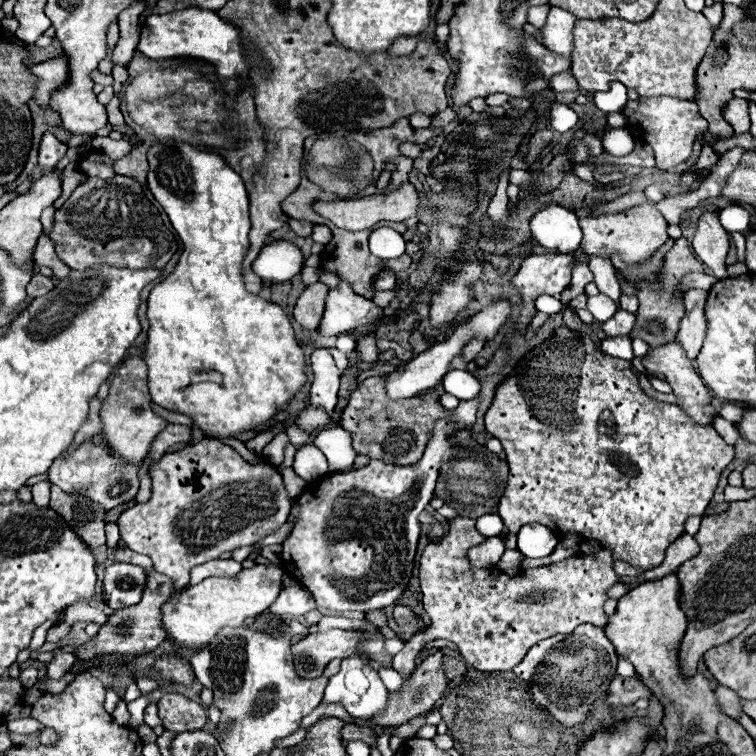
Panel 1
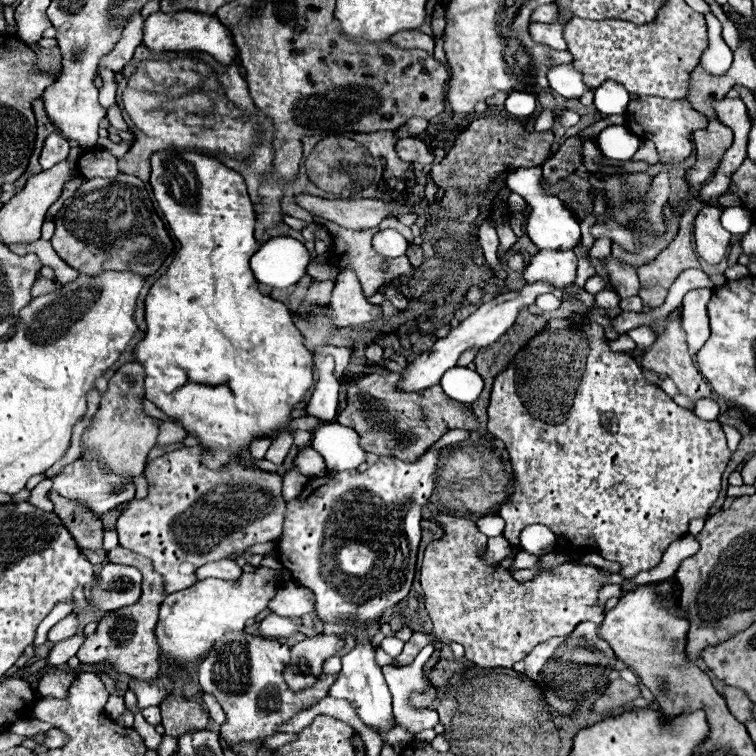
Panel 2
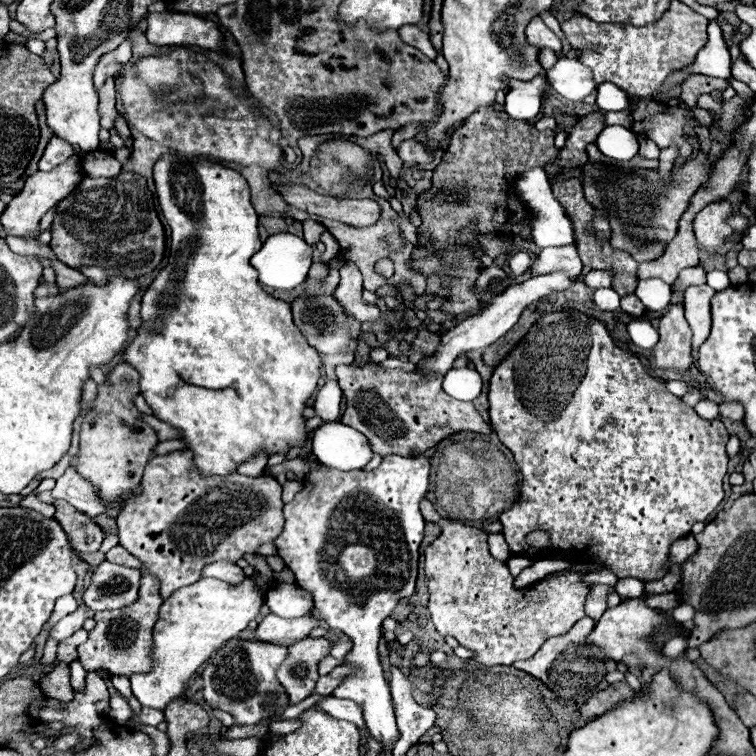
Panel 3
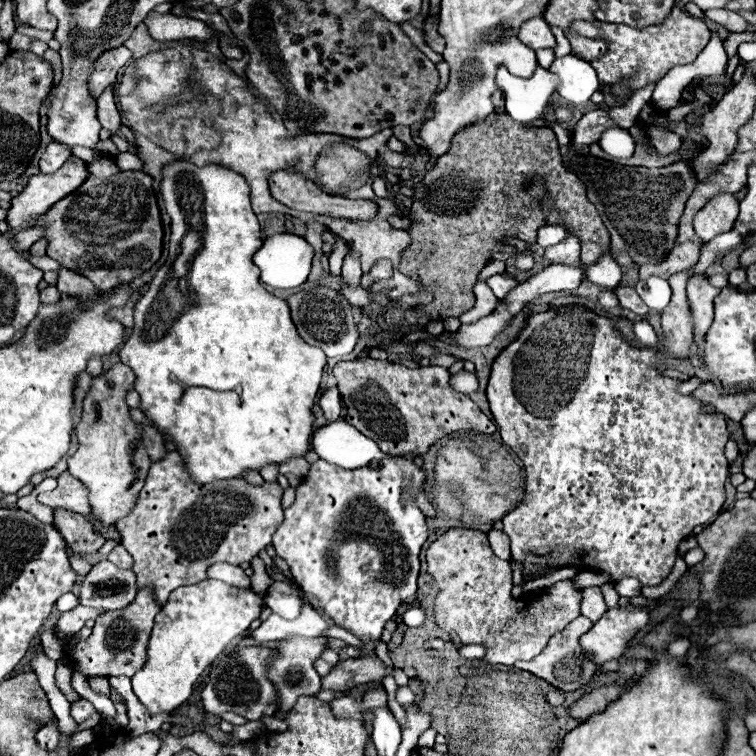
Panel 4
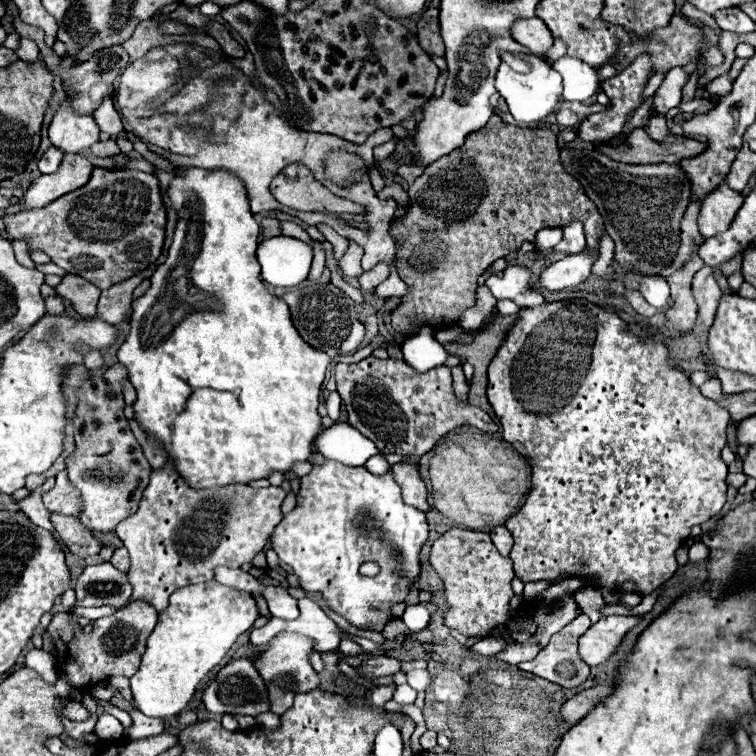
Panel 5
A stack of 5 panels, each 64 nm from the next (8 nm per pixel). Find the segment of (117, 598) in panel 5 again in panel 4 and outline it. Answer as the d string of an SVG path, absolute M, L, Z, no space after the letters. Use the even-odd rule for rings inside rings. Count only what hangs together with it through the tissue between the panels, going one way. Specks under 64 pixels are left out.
M104 560L92 566L92 570L80 582L80 604L104 610L120 610L128 606L136 596L134 572L122 570Z

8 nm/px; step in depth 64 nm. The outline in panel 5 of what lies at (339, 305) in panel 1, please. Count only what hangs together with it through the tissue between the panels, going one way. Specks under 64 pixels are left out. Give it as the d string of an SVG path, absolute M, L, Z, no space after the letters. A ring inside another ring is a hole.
M350 240L350 242L348 242L348 250L346 250L344 256L338 260L340 270L342 270L346 276L360 276L360 274L362 274L362 268L360 268L362 254L364 254L364 250L362 250L356 242Z

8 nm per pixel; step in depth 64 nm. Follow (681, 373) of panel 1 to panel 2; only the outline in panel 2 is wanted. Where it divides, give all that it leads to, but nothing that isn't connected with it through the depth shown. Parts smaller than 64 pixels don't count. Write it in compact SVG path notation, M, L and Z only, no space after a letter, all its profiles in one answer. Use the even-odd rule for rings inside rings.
M670 314L666 328L662 330L660 338L644 352L642 356L642 366L646 370L654 370L660 374L666 374L670 380L676 382L678 390L686 396L690 396L692 400L700 400L700 398L708 398L712 396L712 388L710 382L706 382L706 378L702 378L702 374L698 372L698 368L694 366L692 356L688 354L688 344L686 344L686 332L682 328L682 318L678 314Z

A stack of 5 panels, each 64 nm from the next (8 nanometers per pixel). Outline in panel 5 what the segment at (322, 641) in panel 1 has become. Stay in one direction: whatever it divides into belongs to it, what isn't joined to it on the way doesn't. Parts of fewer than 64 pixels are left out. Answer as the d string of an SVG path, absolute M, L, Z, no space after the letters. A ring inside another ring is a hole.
M278 634L278 638L272 638L268 648L256 658L256 670L268 688L270 712L284 714L294 704L296 694L318 688L318 684L320 684L318 674L314 672L314 668L308 662L308 656L312 650L314 650L312 642L308 638L302 638L300 634Z

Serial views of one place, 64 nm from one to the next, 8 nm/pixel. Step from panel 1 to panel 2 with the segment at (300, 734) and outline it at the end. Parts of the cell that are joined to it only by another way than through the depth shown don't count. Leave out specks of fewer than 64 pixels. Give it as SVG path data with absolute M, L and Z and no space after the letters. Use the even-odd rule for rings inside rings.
M297 732L277 733L266 739L265 746L270 750L275 750L276 748L279 748L280 746L283 746L284 744L288 742L294 741L297 738L297 736L298 736Z

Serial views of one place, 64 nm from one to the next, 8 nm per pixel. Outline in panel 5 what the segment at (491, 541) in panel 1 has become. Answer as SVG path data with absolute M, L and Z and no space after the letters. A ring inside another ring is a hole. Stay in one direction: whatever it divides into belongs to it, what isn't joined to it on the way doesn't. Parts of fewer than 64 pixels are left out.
M498 526L498 528L494 528L492 532L490 532L490 536L492 536L492 542L494 542L494 546L498 548L498 552L502 554L502 556L508 556L510 554L510 550L512 550L512 546L514 546L514 538L512 538L512 534L502 526Z

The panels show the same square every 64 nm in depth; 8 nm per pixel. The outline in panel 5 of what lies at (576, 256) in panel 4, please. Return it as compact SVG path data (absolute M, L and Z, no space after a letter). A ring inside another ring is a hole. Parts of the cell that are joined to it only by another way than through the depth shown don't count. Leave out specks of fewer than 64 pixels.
M570 222L568 226L564 226L564 238L558 246L554 246L556 252L564 252L564 254L576 254L578 250L584 248L586 248L586 236L582 222Z

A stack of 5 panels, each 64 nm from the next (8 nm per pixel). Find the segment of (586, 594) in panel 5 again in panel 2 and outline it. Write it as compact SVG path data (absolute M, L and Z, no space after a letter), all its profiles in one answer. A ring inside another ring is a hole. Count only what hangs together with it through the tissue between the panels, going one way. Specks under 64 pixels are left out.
M606 584L606 586L602 586L602 588L598 590L598 604L604 608L604 602L606 602L608 598L612 598L612 596L622 596L620 586L618 586L618 584Z

